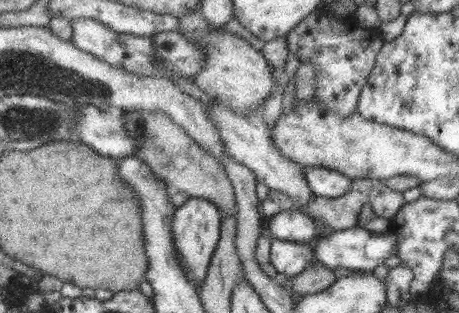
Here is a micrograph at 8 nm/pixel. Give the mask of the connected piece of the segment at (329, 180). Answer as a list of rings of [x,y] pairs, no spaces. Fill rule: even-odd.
[[[304,166],[302,169],[313,196],[335,198],[350,189],[352,180],[327,168]]]

